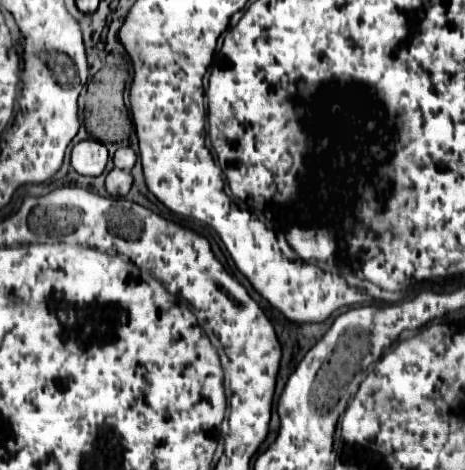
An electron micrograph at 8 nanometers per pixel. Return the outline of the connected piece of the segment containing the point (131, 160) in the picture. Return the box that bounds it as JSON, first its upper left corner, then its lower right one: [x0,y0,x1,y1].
[113,146,137,172]

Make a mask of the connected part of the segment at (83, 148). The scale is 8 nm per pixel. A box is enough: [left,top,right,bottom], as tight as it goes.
[71,140,107,176]

